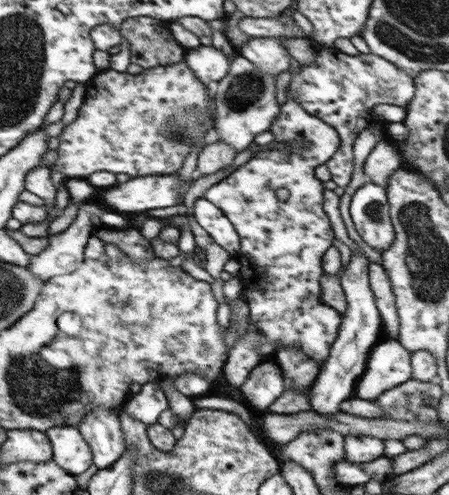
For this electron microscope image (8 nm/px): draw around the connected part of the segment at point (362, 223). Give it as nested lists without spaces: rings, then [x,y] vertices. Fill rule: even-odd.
[[[371,181],[359,187],[350,203],[350,214],[362,240],[382,253],[395,239],[386,189]]]

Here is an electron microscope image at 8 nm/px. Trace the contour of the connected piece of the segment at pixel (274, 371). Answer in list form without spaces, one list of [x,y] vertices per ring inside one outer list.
[[[265,359],[250,372],[239,389],[253,412],[267,412],[276,398],[284,393],[284,373],[275,360]]]

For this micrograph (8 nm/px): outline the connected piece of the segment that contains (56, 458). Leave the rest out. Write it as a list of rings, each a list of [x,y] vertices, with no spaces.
[[[54,427],[46,431],[53,449],[53,461],[75,477],[93,465],[93,454],[78,428]]]

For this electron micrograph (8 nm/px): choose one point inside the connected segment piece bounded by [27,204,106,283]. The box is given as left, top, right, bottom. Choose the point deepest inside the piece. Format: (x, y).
(65, 251)

